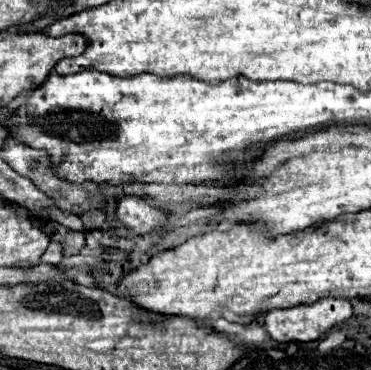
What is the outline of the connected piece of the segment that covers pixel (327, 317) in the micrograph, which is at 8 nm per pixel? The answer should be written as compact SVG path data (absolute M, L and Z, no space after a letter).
M320 299L312 305L294 305L288 309L274 309L268 311L264 317L266 331L270 337L278 343L290 343L290 341L314 341L320 339L328 329L332 329L338 323L344 323L352 317L352 305L346 299Z

